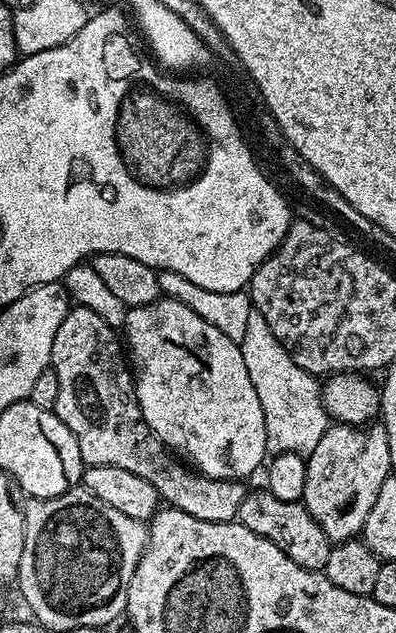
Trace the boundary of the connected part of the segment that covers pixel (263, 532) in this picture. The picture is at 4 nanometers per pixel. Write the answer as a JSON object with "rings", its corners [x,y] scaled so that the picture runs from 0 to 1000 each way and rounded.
{"rings":[[[674,773],[659,776],[631,774],[614,785],[614,798],[604,798],[598,820],[616,833],[634,836],[654,848],[705,861],[745,893],[755,893],[778,902],[818,904],[831,878],[833,855],[826,842],[806,836],[806,826],[785,817],[768,795],[737,795],[735,791],[705,791]]]}

